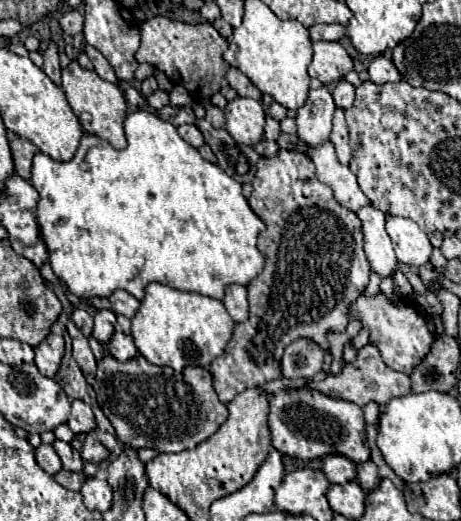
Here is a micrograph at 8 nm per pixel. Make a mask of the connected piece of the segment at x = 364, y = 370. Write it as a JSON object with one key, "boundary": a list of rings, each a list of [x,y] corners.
{"boundary":[[[366,344],[360,352],[358,352],[358,358],[352,362],[352,364],[346,364],[344,370],[340,374],[330,374],[326,380],[322,382],[308,382],[310,388],[326,394],[326,396],[332,396],[332,398],[340,398],[340,400],[348,400],[360,408],[364,408],[368,402],[376,402],[380,406],[384,406],[390,398],[394,396],[406,396],[410,392],[410,376],[402,374],[402,372],[396,372],[392,368],[388,368],[376,346],[372,344]]]}

